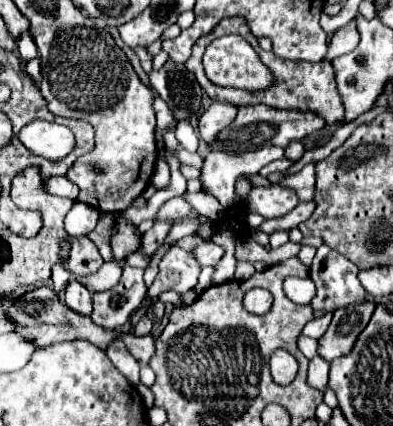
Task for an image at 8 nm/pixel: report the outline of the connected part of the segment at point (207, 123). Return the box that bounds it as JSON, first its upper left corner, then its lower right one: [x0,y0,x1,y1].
[198,101,238,143]

